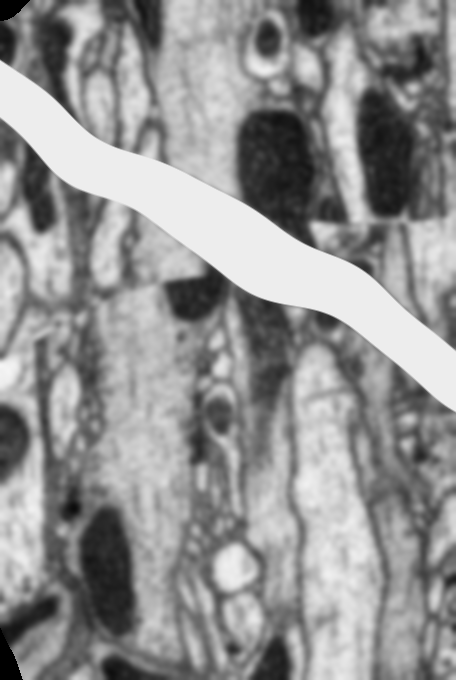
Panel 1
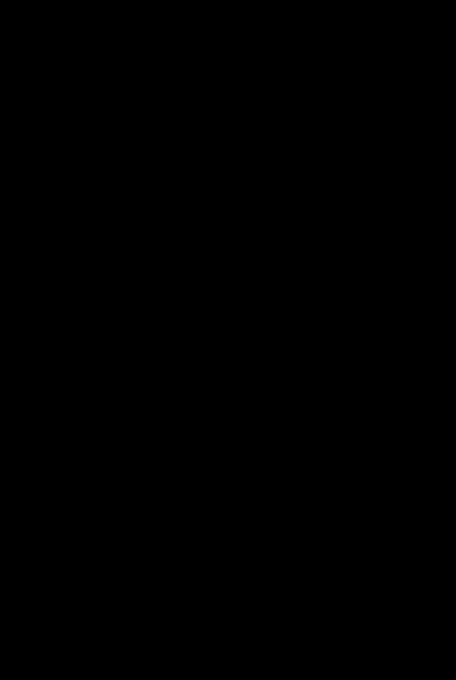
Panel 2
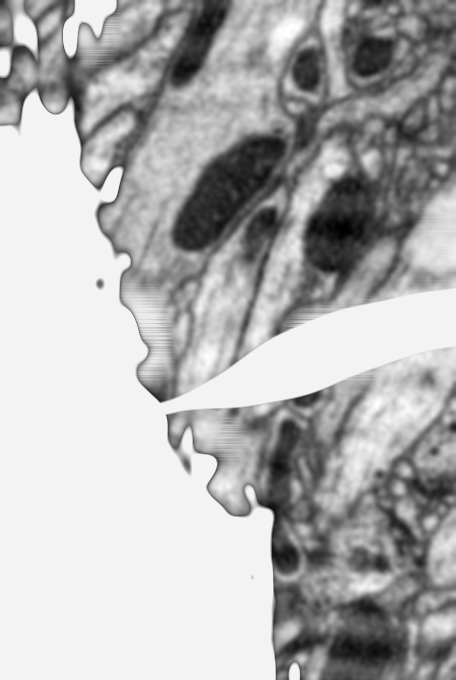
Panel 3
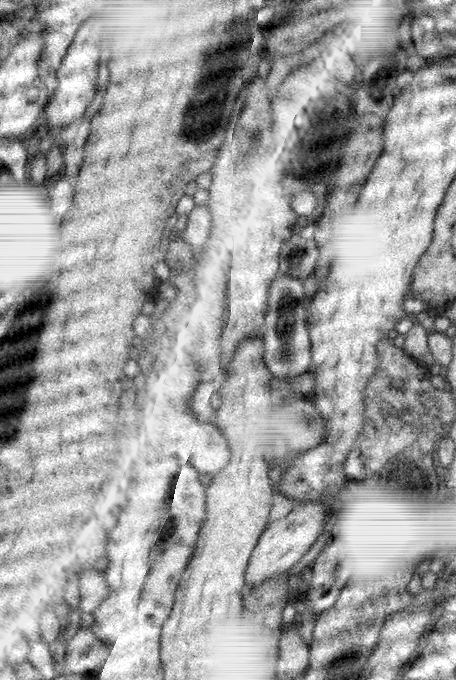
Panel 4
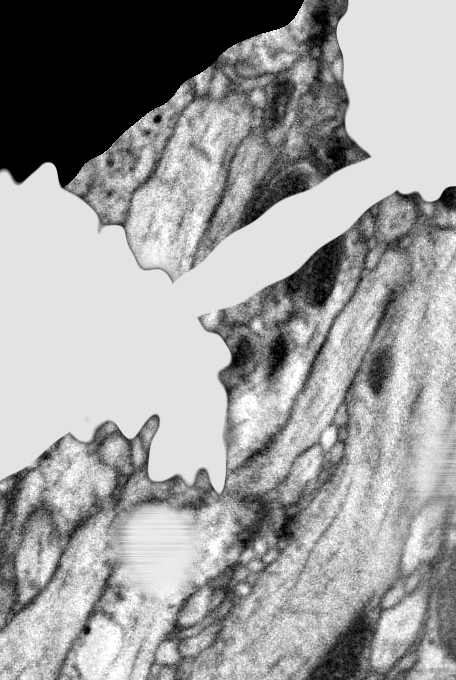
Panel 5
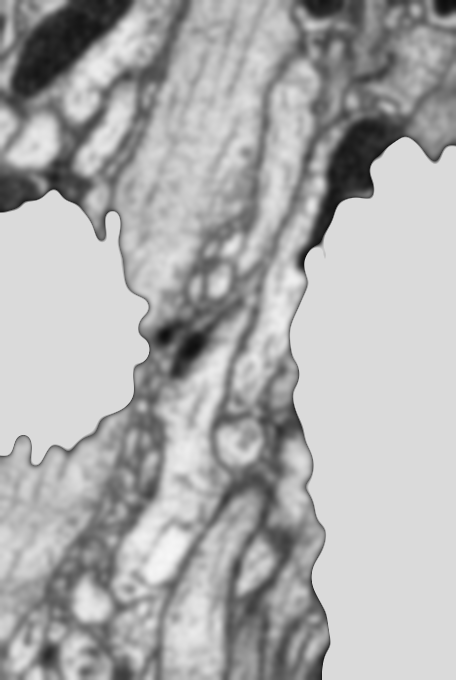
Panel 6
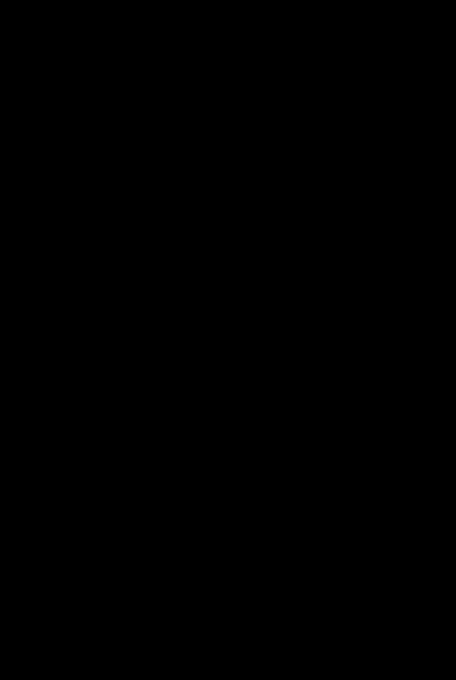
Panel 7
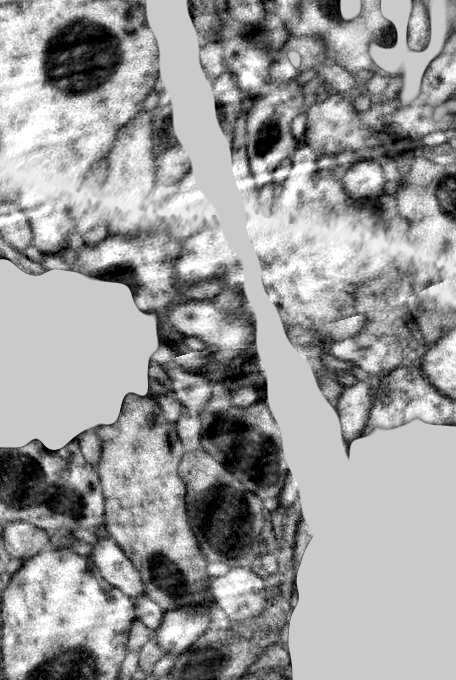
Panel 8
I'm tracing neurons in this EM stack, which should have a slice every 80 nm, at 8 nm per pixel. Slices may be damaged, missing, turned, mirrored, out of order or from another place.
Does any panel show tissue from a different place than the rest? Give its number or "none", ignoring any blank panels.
8

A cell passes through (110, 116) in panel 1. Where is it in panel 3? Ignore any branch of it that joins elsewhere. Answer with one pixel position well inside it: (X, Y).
(133, 26)

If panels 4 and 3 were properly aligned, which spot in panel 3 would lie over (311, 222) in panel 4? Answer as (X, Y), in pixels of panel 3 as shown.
(317, 304)

